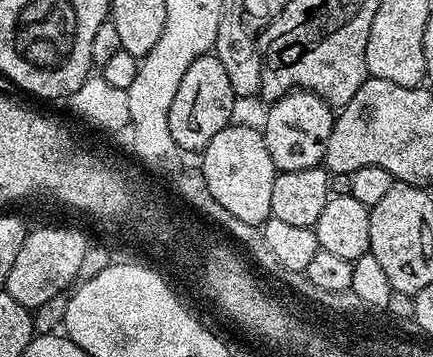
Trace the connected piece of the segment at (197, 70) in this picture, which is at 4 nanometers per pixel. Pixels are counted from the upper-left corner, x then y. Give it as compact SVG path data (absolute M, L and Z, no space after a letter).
M214 53L198 57L186 74L182 77L182 85L174 96L174 103L170 107L170 134L176 142L177 148L183 151L203 152L206 145L222 129L233 122L232 110L238 103L238 97L230 85L230 77L226 69L222 69L222 61Z

